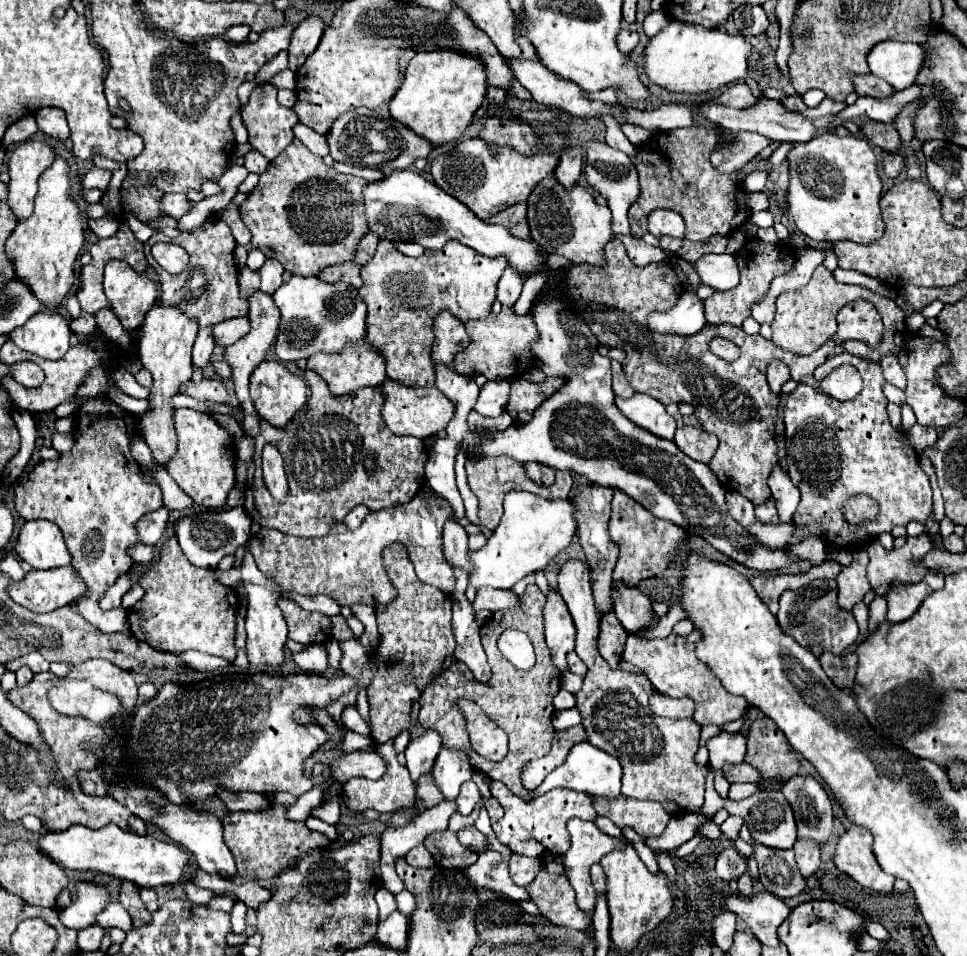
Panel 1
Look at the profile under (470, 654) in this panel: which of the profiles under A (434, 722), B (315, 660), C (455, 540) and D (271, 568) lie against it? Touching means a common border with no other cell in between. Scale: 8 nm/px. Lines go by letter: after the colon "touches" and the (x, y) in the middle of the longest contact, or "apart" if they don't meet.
A: touches (486, 659)
B: apart
C: touches (461, 570)
D: touches (455, 580)

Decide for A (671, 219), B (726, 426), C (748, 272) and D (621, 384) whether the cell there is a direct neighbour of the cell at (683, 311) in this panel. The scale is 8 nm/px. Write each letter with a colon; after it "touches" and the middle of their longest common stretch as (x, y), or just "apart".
A: apart
B: touches (668, 332)
C: touches (704, 313)
D: apart

